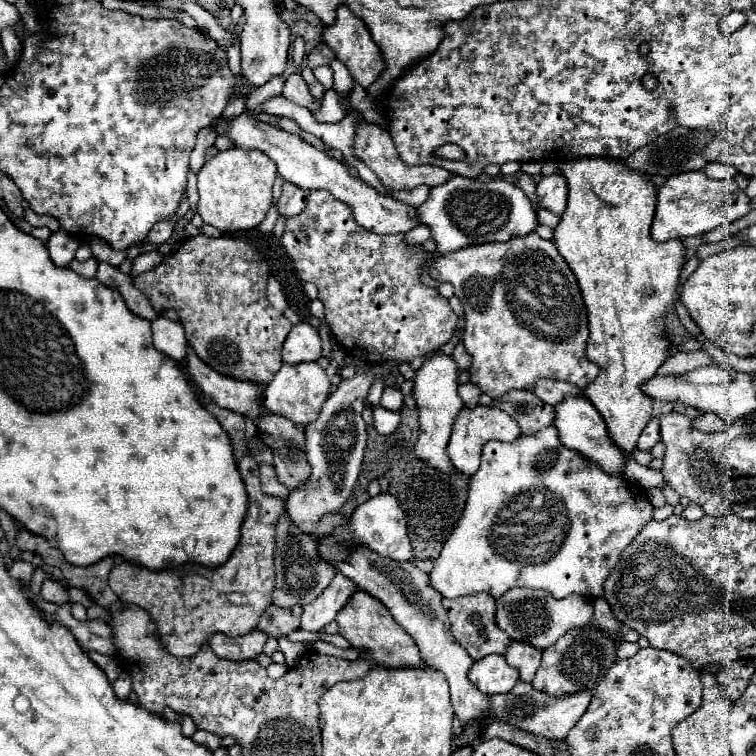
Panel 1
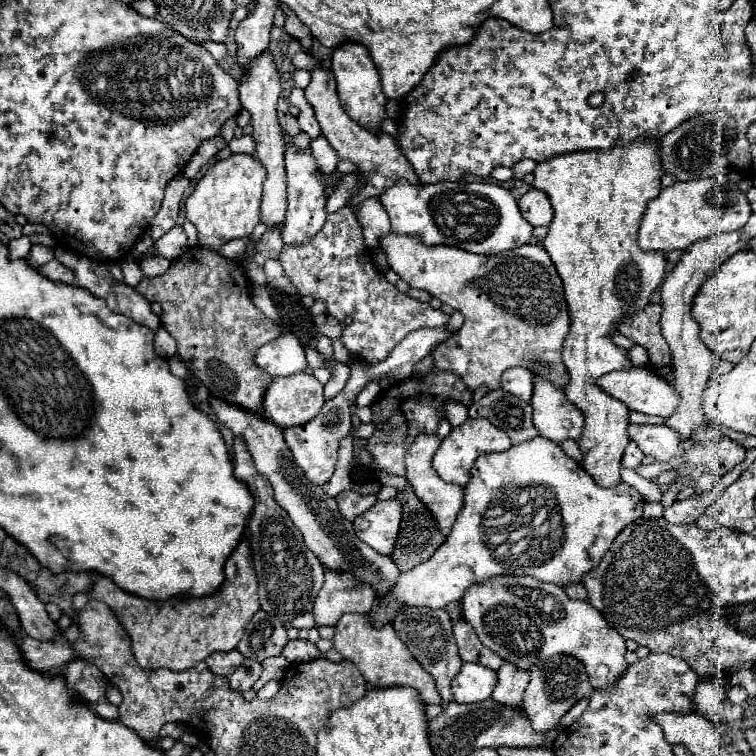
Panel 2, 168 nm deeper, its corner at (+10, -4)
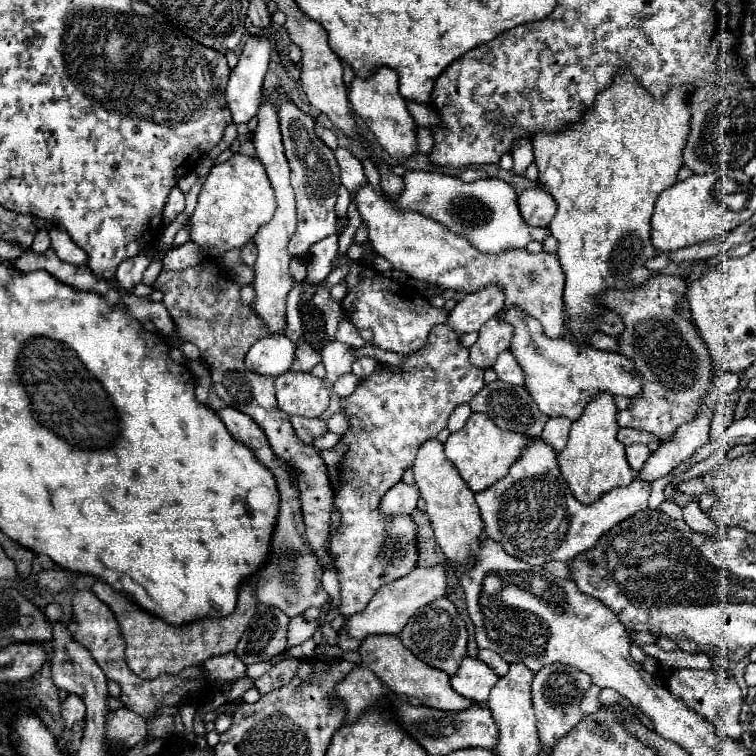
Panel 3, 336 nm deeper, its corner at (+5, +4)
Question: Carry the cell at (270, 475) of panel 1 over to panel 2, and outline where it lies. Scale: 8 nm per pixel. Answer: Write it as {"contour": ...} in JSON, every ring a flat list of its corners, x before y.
{"contour":[[241,437,233,439,233,461,235,461,235,477,249,485,255,497,253,517,249,521,249,537,251,537,251,559,259,579,259,603,261,609,269,615,275,615,283,623,295,619,313,609,313,601,323,587,323,565,303,543,299,529,287,517,287,513,273,499,273,489,269,481,255,469,253,457,249,455,245,441]]}

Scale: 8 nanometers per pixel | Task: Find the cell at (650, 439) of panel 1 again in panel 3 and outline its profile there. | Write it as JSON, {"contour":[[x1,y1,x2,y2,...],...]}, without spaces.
{"contour":[[628,445,626,447,626,457,628,457,628,463,634,471,640,471,642,465,646,463,650,455,650,449,646,445]]}

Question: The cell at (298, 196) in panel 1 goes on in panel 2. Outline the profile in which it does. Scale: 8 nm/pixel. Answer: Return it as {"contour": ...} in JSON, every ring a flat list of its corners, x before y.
{"contour":[[267,233,261,237,261,241,257,243,255,247,255,255,253,255,253,261,263,267,263,263,267,259,277,259,279,253,281,253,283,245,281,245,281,235,279,233]]}

